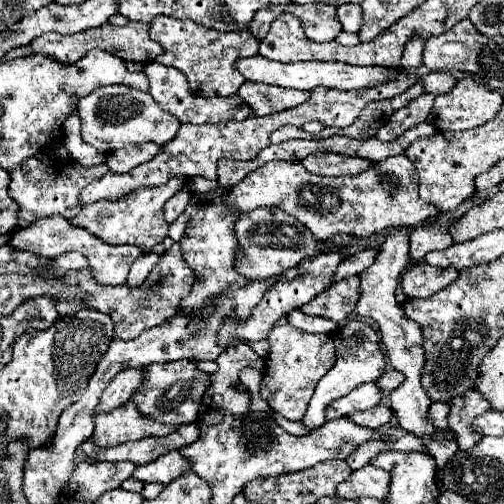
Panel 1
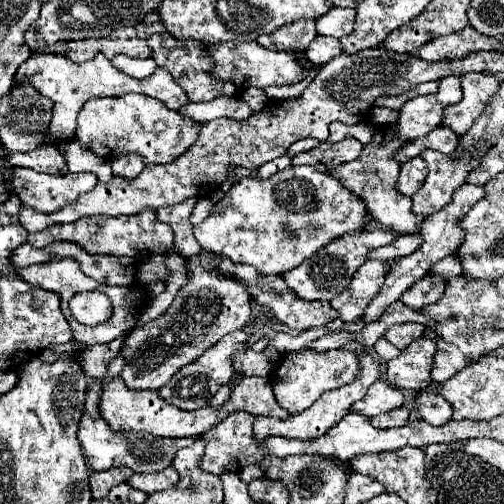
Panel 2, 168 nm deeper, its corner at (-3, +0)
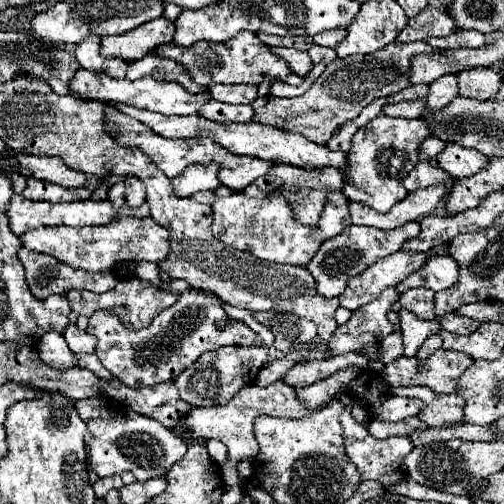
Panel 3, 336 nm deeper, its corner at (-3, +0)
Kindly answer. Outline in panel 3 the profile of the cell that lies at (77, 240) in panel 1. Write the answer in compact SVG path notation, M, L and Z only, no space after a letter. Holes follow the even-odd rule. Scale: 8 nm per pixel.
M22 247L18 251L18 259L20 259L20 263L26 269L28 287L32 291L32 295L38 297L38 299L44 299L44 297L48 297L52 293L64 293L64 289L72 289L72 287L76 287L76 289L88 289L88 291L94 291L94 293L104 293L104 291L112 289L118 283L118 277L114 275L114 271L94 273L94 271L74 269L68 263L56 261L56 257L50 257L50 255L44 255L44 253L36 253L36 251L28 251L26 247Z

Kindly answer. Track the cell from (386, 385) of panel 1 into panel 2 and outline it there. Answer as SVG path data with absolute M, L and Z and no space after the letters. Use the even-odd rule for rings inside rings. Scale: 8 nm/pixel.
M416 339L398 357L386 363L386 379L392 387L422 391L432 387L430 371L436 353L436 341Z

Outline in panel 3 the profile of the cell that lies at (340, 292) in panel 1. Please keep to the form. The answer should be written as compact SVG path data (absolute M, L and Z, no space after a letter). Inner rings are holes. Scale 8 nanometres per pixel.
M396 251L380 261L376 265L370 265L364 269L364 273L356 275L348 287L346 293L342 293L340 307L346 307L350 311L360 309L362 305L374 301L386 287L398 285L408 273L414 273L420 269L428 259L428 253L408 253L408 251Z

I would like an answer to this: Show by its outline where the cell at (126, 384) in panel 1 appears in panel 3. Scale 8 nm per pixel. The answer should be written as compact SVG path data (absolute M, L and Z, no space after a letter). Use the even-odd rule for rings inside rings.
M188 289L180 293L176 305L158 313L148 329L126 331L116 313L110 309L94 311L88 317L88 333L98 337L96 357L102 365L124 385L132 385L136 389L176 379L204 351L218 349L222 345L252 345L256 337L246 323L228 317L220 297L202 289ZM220 323L224 323L224 329Z

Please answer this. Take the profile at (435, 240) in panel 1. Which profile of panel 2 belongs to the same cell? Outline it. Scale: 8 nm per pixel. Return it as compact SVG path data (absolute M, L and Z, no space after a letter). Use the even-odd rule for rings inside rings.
M464 183L460 189L456 189L456 193L452 195L452 201L450 201L448 205L444 205L444 209L440 209L440 211L436 211L436 213L432 213L432 215L426 217L424 225L420 227L420 233L422 233L422 237L424 237L422 247L416 249L412 255L402 257L402 259L398 259L398 261L394 263L394 267L392 267L390 273L386 275L384 287L382 287L382 289L378 291L378 295L368 303L368 309L366 309L364 315L362 315L362 321L364 321L364 323L378 321L378 317L386 311L386 307L392 305L394 301L398 301L400 295L402 295L410 285L414 285L418 279L422 279L436 261L440 261L440 259L444 259L444 257L448 257L448 255L454 255L454 253L458 251L458 247L460 247L462 241L464 241L464 233L462 233L462 229L460 229L460 221L464 219L464 215L468 213L468 209L472 209L472 205L478 203L484 195L486 195L484 185Z

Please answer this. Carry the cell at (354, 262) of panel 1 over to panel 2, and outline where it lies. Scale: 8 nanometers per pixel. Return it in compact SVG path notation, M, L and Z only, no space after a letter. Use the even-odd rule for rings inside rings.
M412 233L412 235L400 235L396 241L392 241L390 245L384 245L384 247L378 247L374 249L368 259L400 259L400 257L406 257L410 253L414 253L416 247L422 245L422 235L420 233Z

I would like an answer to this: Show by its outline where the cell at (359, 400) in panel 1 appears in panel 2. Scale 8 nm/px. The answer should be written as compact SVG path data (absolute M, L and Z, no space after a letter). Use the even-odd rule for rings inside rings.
M376 381L366 397L362 401L356 401L350 409L354 413L360 413L364 417L376 417L380 413L388 413L392 409L398 409L404 405L404 395L400 389L394 389L390 387L386 381Z

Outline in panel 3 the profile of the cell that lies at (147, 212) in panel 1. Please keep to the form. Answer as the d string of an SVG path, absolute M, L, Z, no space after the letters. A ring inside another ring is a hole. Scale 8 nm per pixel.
M126 217L120 221L112 221L108 225L92 225L92 227L48 227L34 229L20 235L20 241L26 249L36 253L48 253L58 261L64 261L76 269L86 271L106 271L122 261L152 261L158 263L168 255L170 241L168 231L160 227L152 217L136 219Z

